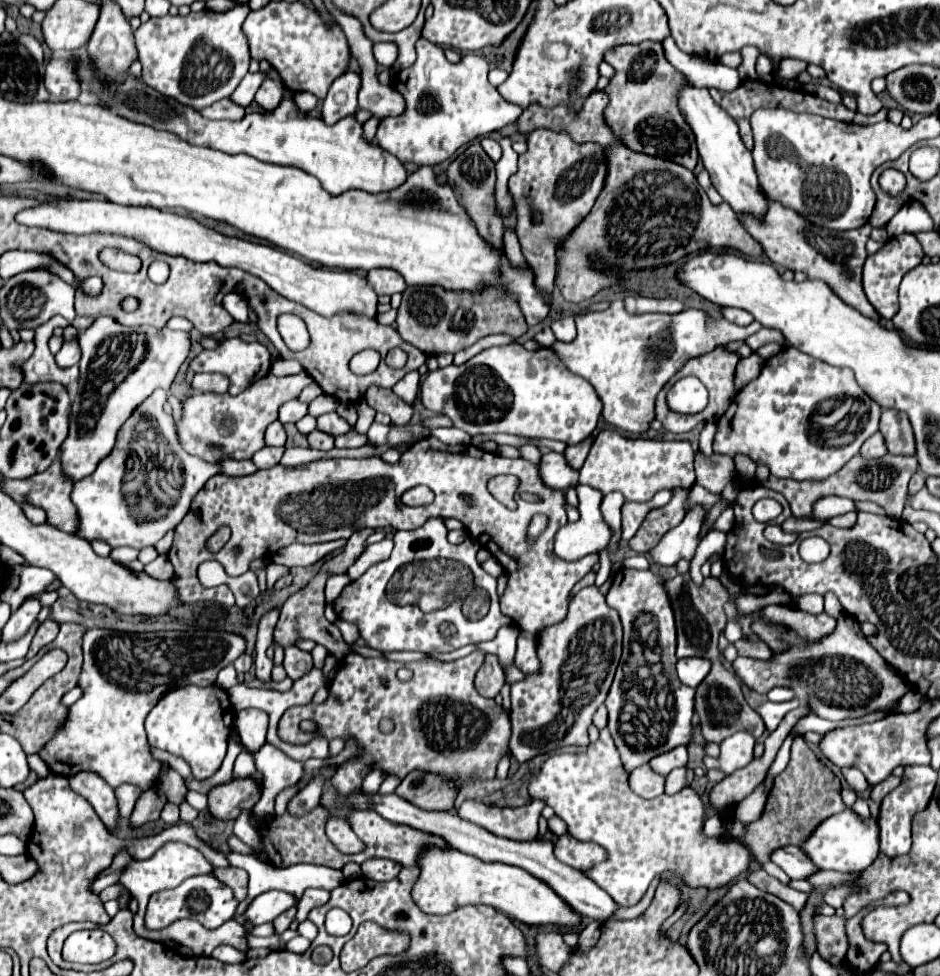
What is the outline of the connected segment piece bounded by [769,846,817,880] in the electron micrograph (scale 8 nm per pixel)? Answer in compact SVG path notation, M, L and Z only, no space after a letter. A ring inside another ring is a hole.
M783 846L771 852L771 862L775 862L789 878L795 880L803 880L807 876L811 876L813 872L817 872L817 868L813 868L813 864L809 864L809 860L805 860L805 856L801 856L801 850L797 846Z

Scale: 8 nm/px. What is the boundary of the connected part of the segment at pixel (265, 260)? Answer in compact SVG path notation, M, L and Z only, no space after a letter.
M55 200L43 202L37 208L29 208L17 214L17 222L23 226L49 228L71 234L89 234L89 232L105 232L105 234L121 234L141 240L157 252L165 254L181 254L193 262L217 262L219 266L233 266L253 276L261 278L269 284L271 290L285 296L287 300L299 302L309 310L315 310L323 316L333 316L337 312L357 312L369 318L377 316L377 294L367 284L367 278L355 270L337 270L337 268L313 268L301 258L295 258L287 252L281 252L267 244L249 242L243 238L227 238L217 230L211 230L199 224L193 218L179 216L169 210L143 208L143 206L121 206L103 200Z

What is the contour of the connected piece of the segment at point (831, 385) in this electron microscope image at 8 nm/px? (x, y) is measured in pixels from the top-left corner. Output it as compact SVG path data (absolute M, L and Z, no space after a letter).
M789 346L783 348L773 358L765 360L761 374L751 380L739 394L733 398L729 410L717 422L717 436L713 442L713 450L719 454L735 456L741 452L753 458L757 464L763 462L769 466L771 474L777 478L793 478L793 480L825 480L837 468L841 468L849 458L853 458L861 444L877 432L881 408L873 400L869 400L869 420L845 448L829 448L827 444L813 444L809 440L809 420L815 412L817 404L827 398L837 396L861 396L861 400L869 400L867 394L859 388L849 368L829 366L821 360L815 360L801 350Z

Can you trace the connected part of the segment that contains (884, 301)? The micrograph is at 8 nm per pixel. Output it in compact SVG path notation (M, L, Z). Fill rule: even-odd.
M901 234L891 238L879 252L867 256L865 266L863 266L863 290L871 306L877 310L877 314L885 320L891 320L897 310L899 310L899 300L897 300L897 290L901 278L913 268L919 266L923 260L923 248L917 244L917 238L913 234Z

